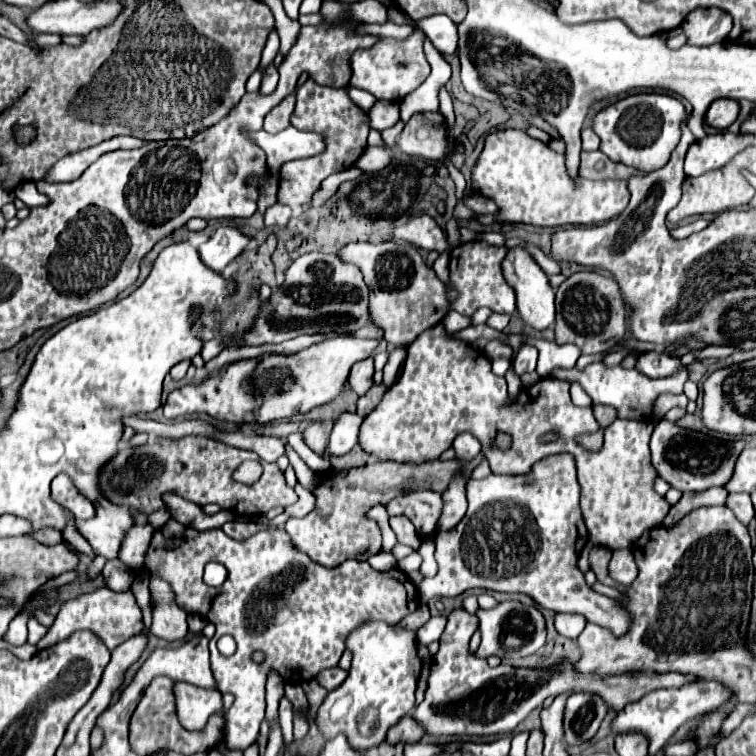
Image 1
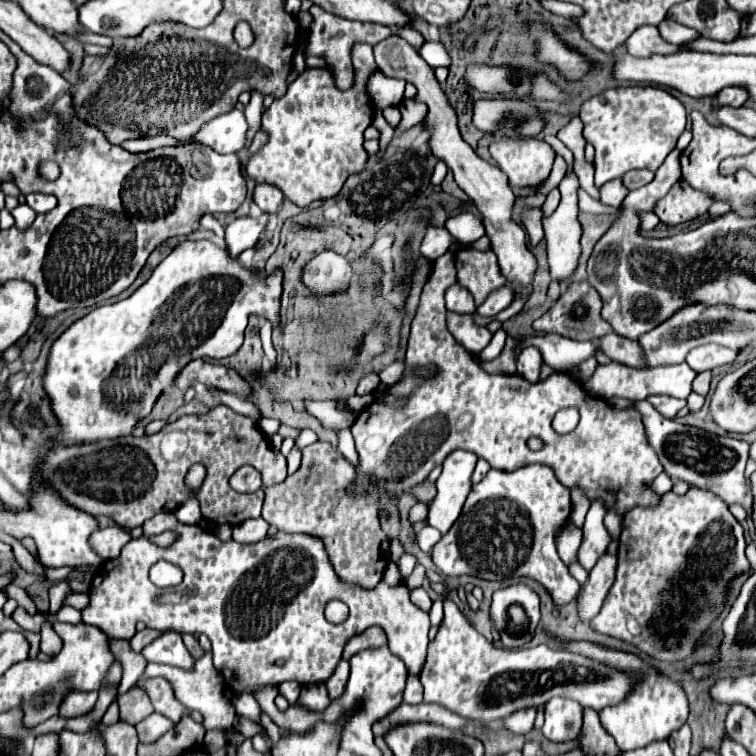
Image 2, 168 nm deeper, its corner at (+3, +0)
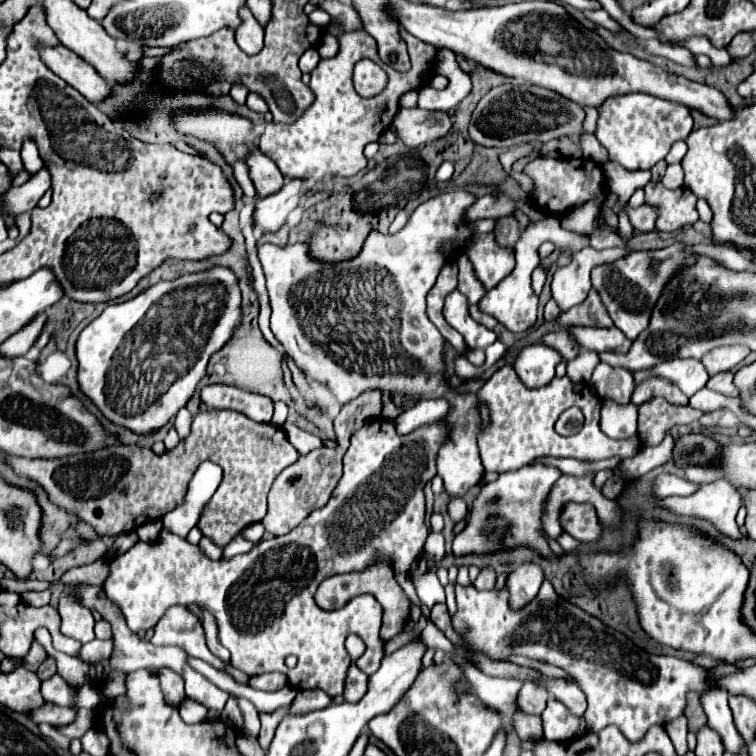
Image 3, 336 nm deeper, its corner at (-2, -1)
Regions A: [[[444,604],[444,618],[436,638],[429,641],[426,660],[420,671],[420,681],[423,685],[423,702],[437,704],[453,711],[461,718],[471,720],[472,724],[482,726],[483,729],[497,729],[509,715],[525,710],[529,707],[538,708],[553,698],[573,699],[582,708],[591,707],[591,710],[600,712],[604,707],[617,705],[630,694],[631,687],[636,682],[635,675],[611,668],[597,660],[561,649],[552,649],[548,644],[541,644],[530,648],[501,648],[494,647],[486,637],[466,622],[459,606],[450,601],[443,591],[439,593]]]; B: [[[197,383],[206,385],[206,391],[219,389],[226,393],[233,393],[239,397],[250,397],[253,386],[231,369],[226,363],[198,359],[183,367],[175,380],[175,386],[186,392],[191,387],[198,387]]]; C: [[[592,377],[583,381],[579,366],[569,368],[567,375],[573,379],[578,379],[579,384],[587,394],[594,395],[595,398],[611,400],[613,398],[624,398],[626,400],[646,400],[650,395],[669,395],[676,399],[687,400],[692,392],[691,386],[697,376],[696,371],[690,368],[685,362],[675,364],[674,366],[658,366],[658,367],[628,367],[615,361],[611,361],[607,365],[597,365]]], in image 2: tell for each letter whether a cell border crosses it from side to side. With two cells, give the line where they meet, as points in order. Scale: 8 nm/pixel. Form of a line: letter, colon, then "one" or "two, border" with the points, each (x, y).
A: one
B: one
C: one

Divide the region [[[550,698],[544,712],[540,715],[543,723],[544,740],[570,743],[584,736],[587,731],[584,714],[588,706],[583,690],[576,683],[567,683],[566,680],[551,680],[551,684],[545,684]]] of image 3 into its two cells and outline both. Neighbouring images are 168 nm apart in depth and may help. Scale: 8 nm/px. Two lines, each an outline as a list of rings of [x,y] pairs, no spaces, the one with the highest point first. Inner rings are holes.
[[[551,680],[551,684],[545,684],[545,689],[565,704],[570,712],[584,717],[588,702],[579,685],[567,683],[566,680]]]
[[[550,695],[540,718],[546,741],[570,743],[588,732],[585,717],[570,712],[569,708],[554,695]]]

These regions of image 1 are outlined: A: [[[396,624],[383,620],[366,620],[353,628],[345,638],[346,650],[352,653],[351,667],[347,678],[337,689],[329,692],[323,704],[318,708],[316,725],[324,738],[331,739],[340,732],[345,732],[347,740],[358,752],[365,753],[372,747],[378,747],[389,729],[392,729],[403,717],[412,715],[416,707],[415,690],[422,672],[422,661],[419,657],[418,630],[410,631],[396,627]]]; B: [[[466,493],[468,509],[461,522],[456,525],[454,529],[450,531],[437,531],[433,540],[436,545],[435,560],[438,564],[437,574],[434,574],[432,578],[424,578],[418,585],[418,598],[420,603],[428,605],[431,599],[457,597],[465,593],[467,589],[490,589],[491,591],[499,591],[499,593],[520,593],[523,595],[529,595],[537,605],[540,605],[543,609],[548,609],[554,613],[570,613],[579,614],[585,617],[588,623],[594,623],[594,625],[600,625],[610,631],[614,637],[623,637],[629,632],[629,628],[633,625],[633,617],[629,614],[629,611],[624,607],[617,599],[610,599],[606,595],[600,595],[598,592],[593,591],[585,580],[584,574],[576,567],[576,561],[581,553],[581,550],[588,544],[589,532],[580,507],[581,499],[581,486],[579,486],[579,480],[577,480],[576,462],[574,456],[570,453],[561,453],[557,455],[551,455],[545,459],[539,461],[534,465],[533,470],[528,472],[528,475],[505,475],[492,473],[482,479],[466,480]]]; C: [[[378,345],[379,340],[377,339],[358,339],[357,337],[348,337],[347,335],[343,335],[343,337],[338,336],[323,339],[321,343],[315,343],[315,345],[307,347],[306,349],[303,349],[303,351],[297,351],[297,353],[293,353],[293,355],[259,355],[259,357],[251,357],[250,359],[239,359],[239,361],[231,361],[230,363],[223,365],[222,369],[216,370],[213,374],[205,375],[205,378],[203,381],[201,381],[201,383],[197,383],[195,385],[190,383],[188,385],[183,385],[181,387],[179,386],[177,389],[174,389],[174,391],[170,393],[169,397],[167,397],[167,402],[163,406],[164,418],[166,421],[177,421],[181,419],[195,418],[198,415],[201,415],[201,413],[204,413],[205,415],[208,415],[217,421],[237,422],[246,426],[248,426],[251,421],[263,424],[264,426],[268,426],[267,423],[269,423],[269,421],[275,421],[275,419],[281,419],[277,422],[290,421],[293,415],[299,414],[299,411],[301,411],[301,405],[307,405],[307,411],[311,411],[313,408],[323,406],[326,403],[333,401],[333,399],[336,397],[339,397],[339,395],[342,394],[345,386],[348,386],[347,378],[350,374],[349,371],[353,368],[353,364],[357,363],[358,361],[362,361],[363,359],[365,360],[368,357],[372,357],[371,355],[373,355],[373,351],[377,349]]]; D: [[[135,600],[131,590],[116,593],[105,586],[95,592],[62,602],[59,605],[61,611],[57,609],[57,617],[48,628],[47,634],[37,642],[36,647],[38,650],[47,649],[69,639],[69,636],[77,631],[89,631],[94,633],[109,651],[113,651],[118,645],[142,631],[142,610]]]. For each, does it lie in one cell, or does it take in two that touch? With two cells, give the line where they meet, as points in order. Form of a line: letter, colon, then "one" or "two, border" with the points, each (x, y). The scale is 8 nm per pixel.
A: one
B: one
C: one
D: one

